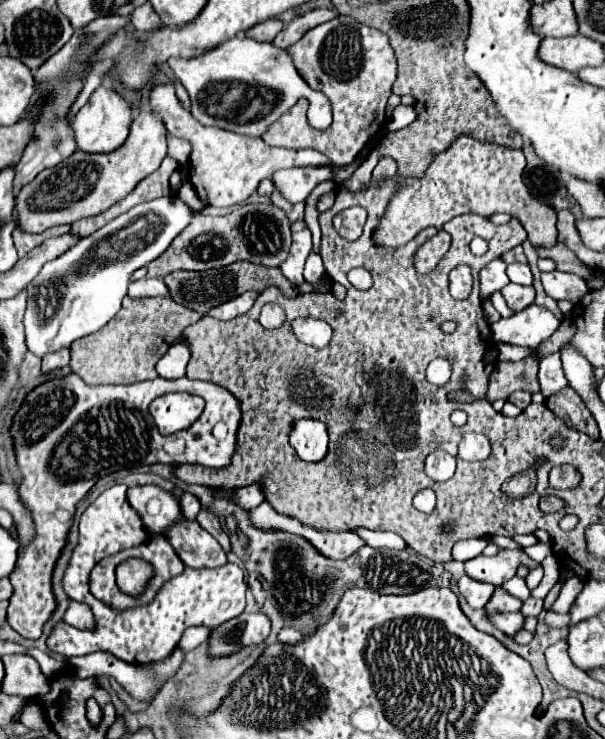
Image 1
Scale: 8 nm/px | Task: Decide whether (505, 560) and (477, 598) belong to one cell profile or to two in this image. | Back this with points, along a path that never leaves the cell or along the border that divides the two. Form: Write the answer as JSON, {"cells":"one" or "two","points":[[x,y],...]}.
{"cells":"two","points":[[465,574],[467,574],[468,577],[475,579],[476,581],[480,581],[480,583],[489,583],[490,585],[495,585],[495,587]]}

